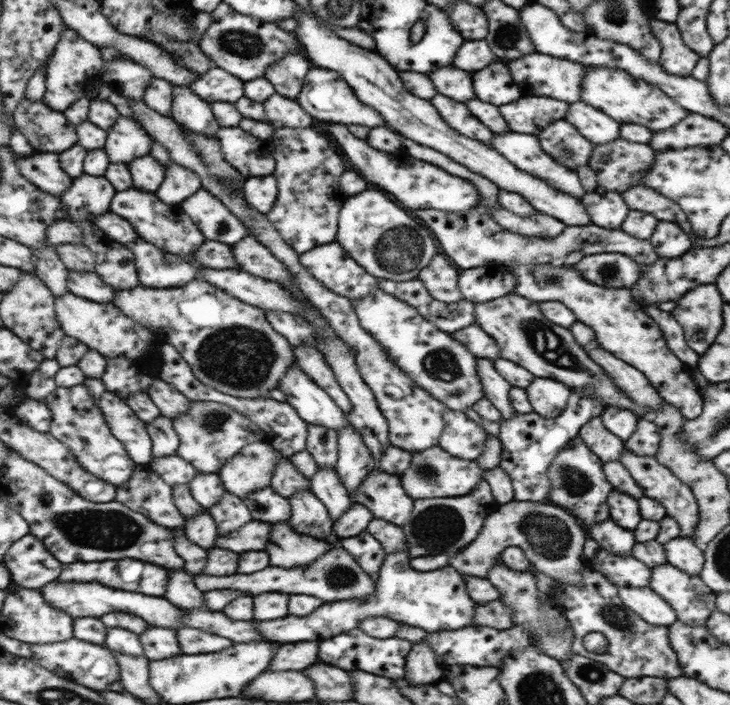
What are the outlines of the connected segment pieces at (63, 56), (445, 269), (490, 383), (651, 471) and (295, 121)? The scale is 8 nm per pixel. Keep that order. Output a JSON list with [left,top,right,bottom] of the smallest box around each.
[[42,28,104,110],[416,254,463,303],[477,358,518,421],[618,450,699,539],[264,93,310,128]]

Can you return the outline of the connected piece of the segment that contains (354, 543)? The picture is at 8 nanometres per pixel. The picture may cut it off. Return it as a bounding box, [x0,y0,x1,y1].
[338,531,386,580]

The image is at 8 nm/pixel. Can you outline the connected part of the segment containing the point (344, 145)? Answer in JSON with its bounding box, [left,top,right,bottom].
[330,123,479,213]

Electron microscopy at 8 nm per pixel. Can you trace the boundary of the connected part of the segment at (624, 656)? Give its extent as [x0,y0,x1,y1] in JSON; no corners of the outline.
[547,564,683,679]

